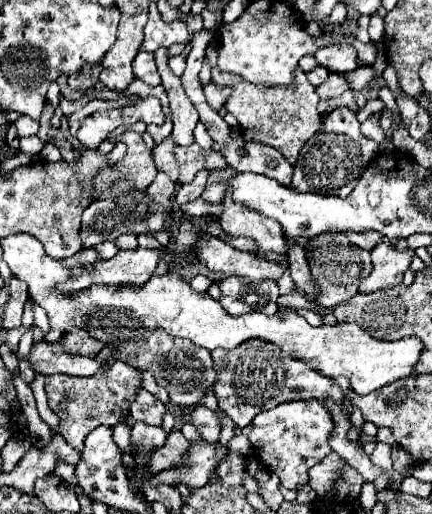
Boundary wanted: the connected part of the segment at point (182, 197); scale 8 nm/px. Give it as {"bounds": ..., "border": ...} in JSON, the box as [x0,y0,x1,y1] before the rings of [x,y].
{"bounds":[176,169,208,203],"border":[[[202,169],[192,183],[188,185],[182,185],[176,193],[176,203],[190,203],[190,201],[196,201],[202,193],[204,193],[204,187],[206,187],[206,179],[208,179],[208,171]]]}

